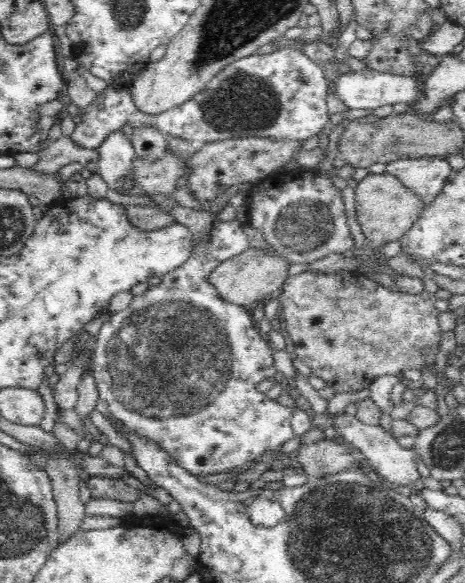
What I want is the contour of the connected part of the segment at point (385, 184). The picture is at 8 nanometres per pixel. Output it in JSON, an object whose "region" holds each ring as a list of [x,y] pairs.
{"region":[[[388,172],[370,173],[360,180],[355,189],[355,198],[358,223],[365,238],[372,242],[373,250],[383,248],[386,241],[396,241],[405,236],[424,208],[424,202],[414,192],[407,190],[396,176]]]}

